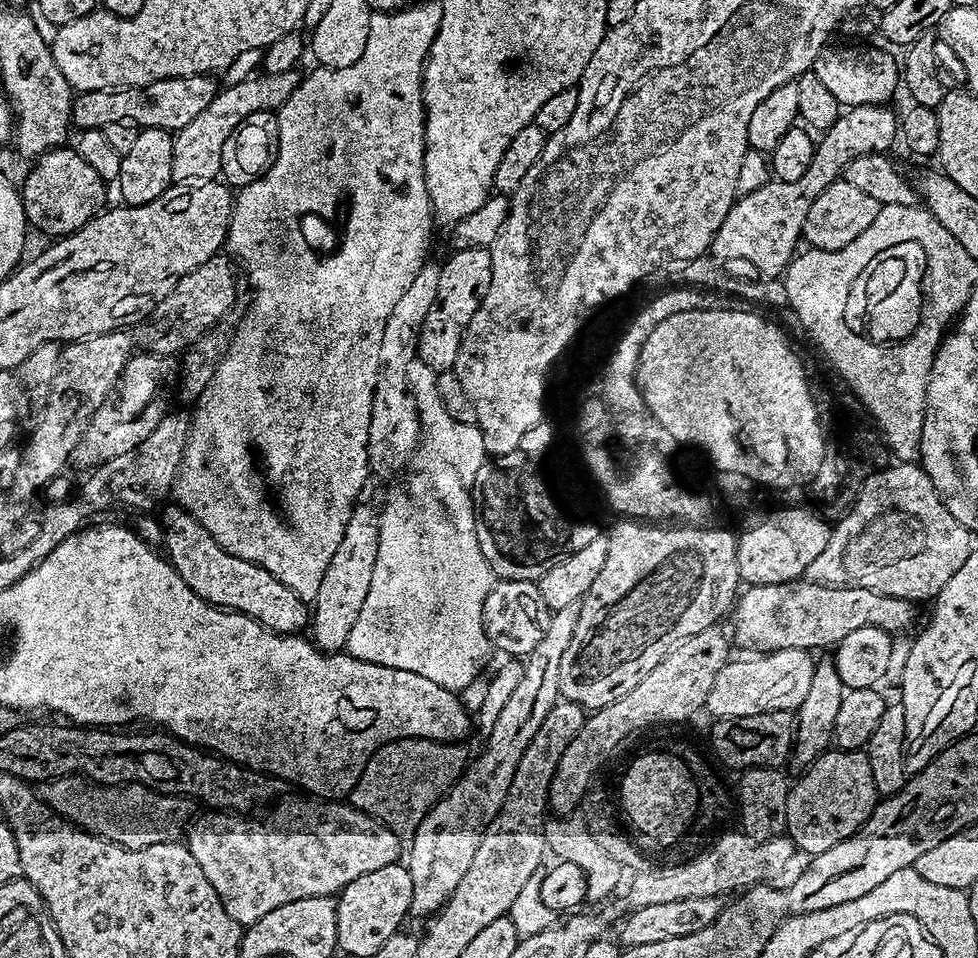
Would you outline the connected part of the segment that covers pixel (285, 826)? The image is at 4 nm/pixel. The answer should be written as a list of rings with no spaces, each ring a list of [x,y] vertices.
[[[316,798],[303,799],[281,799],[271,809],[273,812],[269,816],[262,817],[261,820],[251,820],[253,818],[251,815],[233,814],[228,810],[208,810],[205,816],[197,818],[196,825],[188,834],[186,846],[190,850],[190,854],[194,854],[194,858],[198,858],[198,866],[202,866],[202,870],[206,870],[206,878],[210,878],[214,890],[218,890],[218,894],[224,899],[226,910],[241,926],[258,922],[258,918],[266,918],[266,914],[270,914],[270,910],[274,910],[278,906],[286,906],[286,902],[298,902],[298,898],[335,897],[344,891],[346,885],[354,882],[354,878],[362,878],[362,874],[370,874],[370,870],[382,870],[382,866],[390,866],[401,859],[399,840],[401,837],[389,825],[377,820],[375,816],[369,816],[368,813],[360,811],[359,808],[348,802],[321,802]]]

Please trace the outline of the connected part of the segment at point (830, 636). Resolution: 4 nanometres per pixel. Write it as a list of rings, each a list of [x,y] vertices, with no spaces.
[[[801,578],[790,584],[754,584],[745,587],[739,593],[738,599],[734,605],[734,616],[736,612],[736,636],[734,632],[734,640],[741,644],[744,648],[752,648],[748,650],[755,650],[760,654],[767,654],[769,652],[777,652],[783,648],[803,648],[811,650],[811,648],[828,648],[840,643],[842,638],[846,638],[846,634],[854,634],[854,630],[862,630],[866,627],[881,628],[883,632],[889,634],[897,634],[896,632],[904,632],[912,624],[912,619],[915,618],[916,612],[914,609],[913,601],[900,600],[897,596],[884,596],[880,592],[874,590],[866,590],[865,588],[834,588],[826,584],[817,584],[807,578]]]

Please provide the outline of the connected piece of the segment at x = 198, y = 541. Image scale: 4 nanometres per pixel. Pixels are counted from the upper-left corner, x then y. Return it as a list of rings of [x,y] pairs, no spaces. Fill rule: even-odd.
[[[171,508],[162,516],[162,542],[168,546],[167,559],[205,602],[213,604],[215,608],[246,614],[272,632],[300,634],[309,627],[310,608],[299,592],[274,578],[274,574],[260,564],[227,552],[191,511],[188,513],[180,508]]]

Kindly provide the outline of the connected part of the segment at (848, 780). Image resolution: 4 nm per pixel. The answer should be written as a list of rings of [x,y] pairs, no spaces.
[[[829,750],[823,756],[817,756],[805,772],[808,773],[797,784],[795,781],[788,793],[786,835],[801,853],[808,852],[809,857],[814,857],[830,850],[830,846],[838,846],[838,842],[849,840],[855,832],[859,832],[878,803],[878,793],[874,786],[874,778],[870,774],[868,757],[860,750]]]

